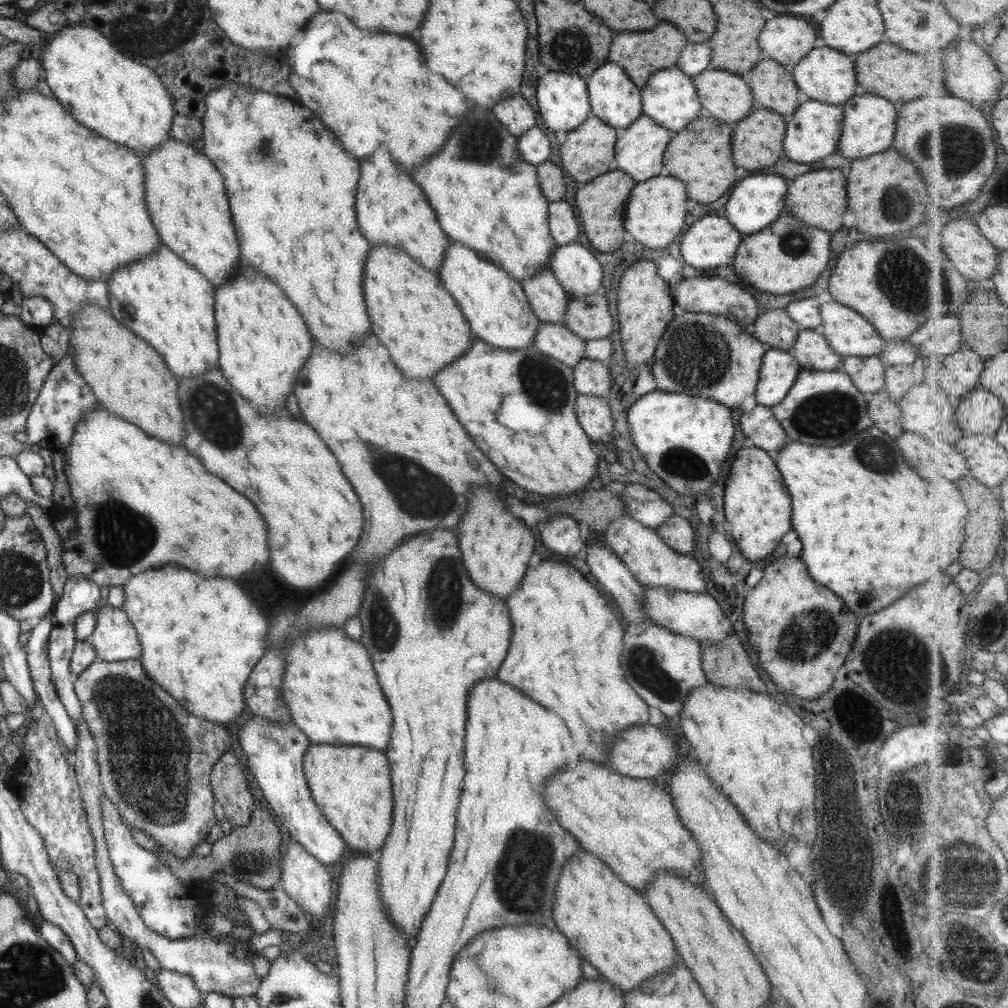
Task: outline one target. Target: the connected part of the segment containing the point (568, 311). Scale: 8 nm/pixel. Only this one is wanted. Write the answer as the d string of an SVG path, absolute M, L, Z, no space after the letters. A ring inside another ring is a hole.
M601 291L595 293L575 298L568 296L567 308L565 308L565 316L563 316L563 325L565 328L584 341L607 338L611 330L613 330L613 318L611 318L607 311L606 298Z

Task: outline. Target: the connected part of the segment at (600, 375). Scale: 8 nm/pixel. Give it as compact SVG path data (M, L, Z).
M581 358L571 370L573 386L577 394L607 396L611 378L606 363Z

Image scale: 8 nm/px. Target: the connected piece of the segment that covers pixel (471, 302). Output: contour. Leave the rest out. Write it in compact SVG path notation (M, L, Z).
M449 240L450 246L443 252L444 260L438 277L443 288L457 300L463 317L469 322L474 337L494 348L527 348L533 344L533 336L539 328L539 319L531 311L521 285L505 270L495 267L481 258L475 250Z

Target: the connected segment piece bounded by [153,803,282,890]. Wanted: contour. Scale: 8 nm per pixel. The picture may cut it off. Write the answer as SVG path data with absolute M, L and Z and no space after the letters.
M260 806L255 807L251 814L250 821L242 827L233 828L232 832L215 841L211 845L211 853L205 858L197 858L195 856L184 860L177 860L174 855L164 850L153 853L163 863L164 866L173 872L173 876L183 882L183 884L193 884L193 882L201 882L210 878L211 873L228 874L235 880L243 882L249 886L261 890L269 890L279 885L279 866L281 860L281 833L273 817L269 813L269 809L261 809Z

